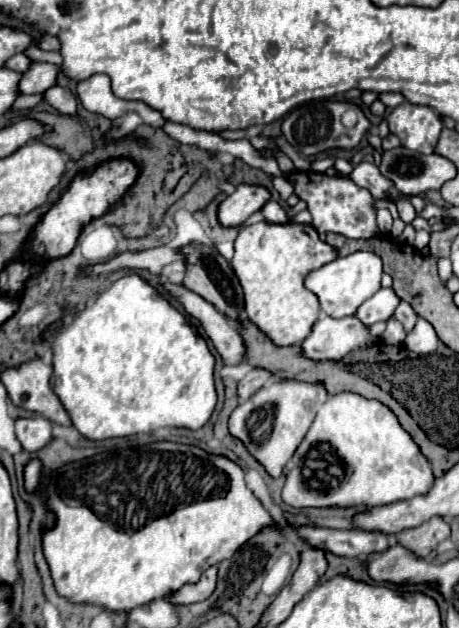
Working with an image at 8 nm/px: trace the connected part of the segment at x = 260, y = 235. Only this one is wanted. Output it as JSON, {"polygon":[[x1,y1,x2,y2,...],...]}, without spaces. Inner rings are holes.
{"polygon":[[260,212,247,218,242,227,235,241,231,265,245,293,247,317,277,345,303,343,311,335,313,323,321,311,317,295,305,287,305,277,313,267,323,267,337,259,337,249,321,241,313,225,293,221,283,225,267,223]]}

